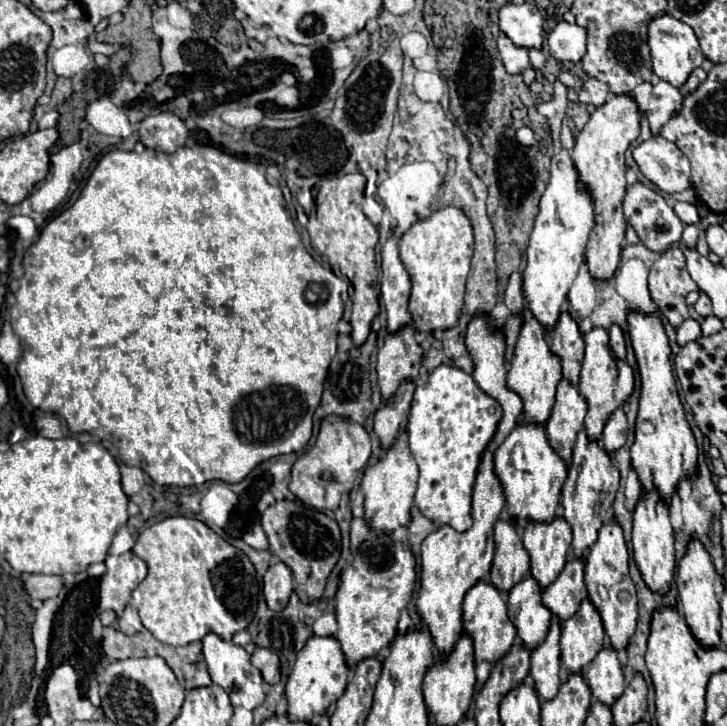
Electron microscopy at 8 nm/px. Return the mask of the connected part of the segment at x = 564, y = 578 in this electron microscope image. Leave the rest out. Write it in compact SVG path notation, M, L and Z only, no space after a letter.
M570 558L560 572L560 576L544 588L542 602L556 614L560 620L570 618L578 604L588 596L586 584L584 584L584 560L582 558Z

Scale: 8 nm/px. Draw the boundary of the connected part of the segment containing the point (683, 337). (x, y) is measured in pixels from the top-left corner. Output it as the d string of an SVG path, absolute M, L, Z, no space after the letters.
M686 318L686 320L676 328L676 334L678 334L678 346L686 346L688 342L698 340L698 338L702 336L700 322L694 320L694 318Z

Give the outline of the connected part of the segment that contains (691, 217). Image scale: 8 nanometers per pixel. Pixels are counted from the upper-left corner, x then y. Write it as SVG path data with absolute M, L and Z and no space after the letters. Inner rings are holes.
M676 202L674 204L674 212L678 214L678 218L684 224L698 224L700 222L700 214L698 214L696 206L690 204L690 202Z

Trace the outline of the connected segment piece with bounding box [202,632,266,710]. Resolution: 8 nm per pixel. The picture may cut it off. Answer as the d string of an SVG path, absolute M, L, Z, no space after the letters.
M214 632L206 634L202 638L202 644L204 644L204 658L208 664L210 678L214 684L222 686L228 692L232 706L244 706L248 710L254 710L256 706L260 706L264 702L264 696L266 696L266 692L264 692L266 684L262 680L262 674L258 672L258 668L252 666L250 654L242 646L236 646L232 642L218 638Z

